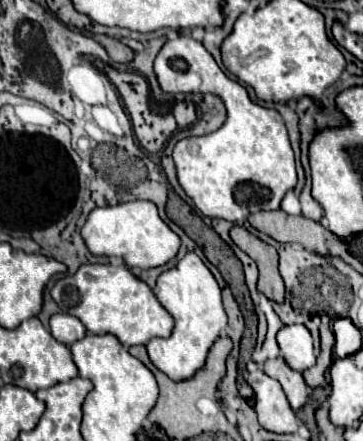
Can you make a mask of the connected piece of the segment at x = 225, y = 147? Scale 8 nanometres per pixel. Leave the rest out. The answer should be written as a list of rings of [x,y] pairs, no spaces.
[[[179,33],[175,39],[169,39],[153,65],[153,71],[157,75],[159,87],[163,93],[175,93],[175,91],[193,91],[193,93],[215,93],[225,101],[227,107],[227,121],[221,125],[217,131],[201,135],[201,137],[185,137],[177,141],[173,147],[173,161],[177,167],[177,179],[179,185],[185,189],[185,193],[191,197],[195,207],[205,215],[205,217],[221,217],[227,221],[243,221],[247,219],[255,209],[279,209],[279,203],[287,191],[291,191],[297,183],[297,173],[295,173],[295,155],[289,145],[287,129],[285,123],[279,115],[277,109],[263,107],[255,103],[247,89],[229,79],[211,53],[203,47],[203,43],[195,41],[193,37]]]

